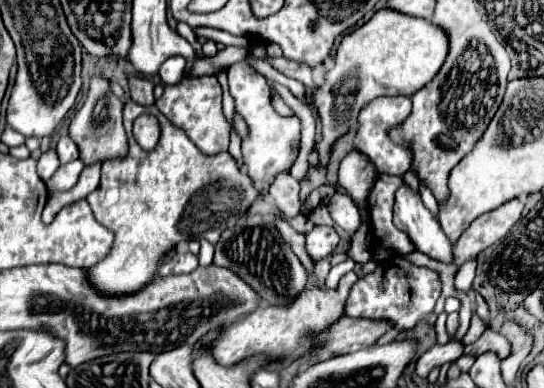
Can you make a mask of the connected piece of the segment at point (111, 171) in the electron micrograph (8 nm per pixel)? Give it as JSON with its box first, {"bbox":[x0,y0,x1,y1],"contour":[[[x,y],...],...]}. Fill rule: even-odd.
{"bbox":[87,100,257,294],"contour":[[[127,100],[123,126],[129,152],[103,162],[99,188],[87,196],[95,220],[115,232],[115,244],[109,256],[89,268],[89,280],[101,288],[103,294],[127,294],[143,288],[153,278],[161,256],[173,250],[181,240],[203,236],[215,244],[219,234],[233,226],[247,210],[251,198],[257,196],[249,176],[237,168],[229,152],[217,156],[201,154],[187,134],[175,128],[155,106],[139,106]],[[141,114],[153,114],[161,126],[159,142],[149,152],[141,150],[131,134],[133,120]]]}

